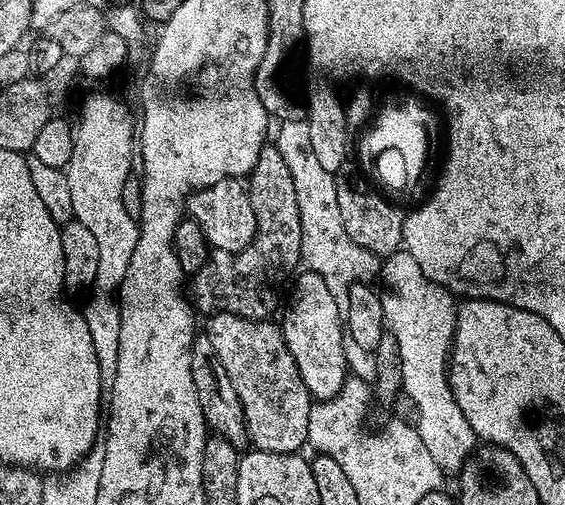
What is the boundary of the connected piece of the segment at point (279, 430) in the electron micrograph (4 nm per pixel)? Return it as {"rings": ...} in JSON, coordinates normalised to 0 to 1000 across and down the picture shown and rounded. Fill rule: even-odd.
{"rings":[[[393,614],[377,618],[370,640],[359,646],[359,659],[373,673],[373,683],[381,687],[381,705],[388,705],[395,729],[402,729],[402,745],[409,745],[409,760],[416,760],[416,776],[423,776],[423,800],[430,800],[446,889],[488,899],[527,897],[535,889],[531,883],[538,885],[547,873],[543,832],[550,782],[536,760],[529,745],[529,729],[508,689],[499,648],[492,640],[488,646],[483,634],[432,630]]]}

